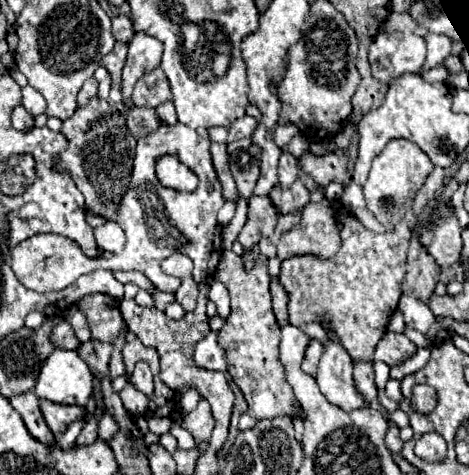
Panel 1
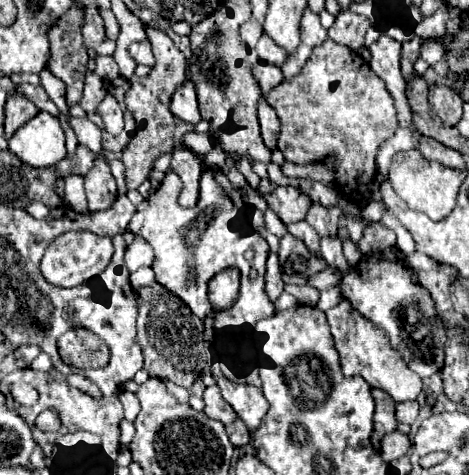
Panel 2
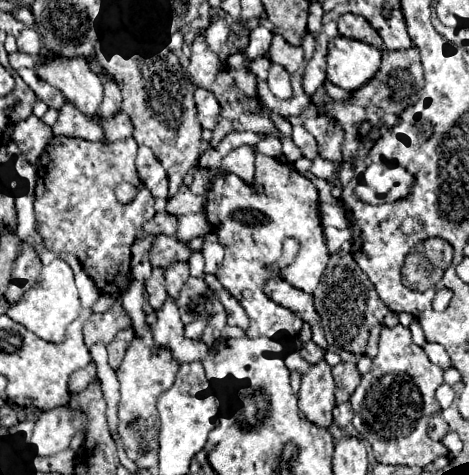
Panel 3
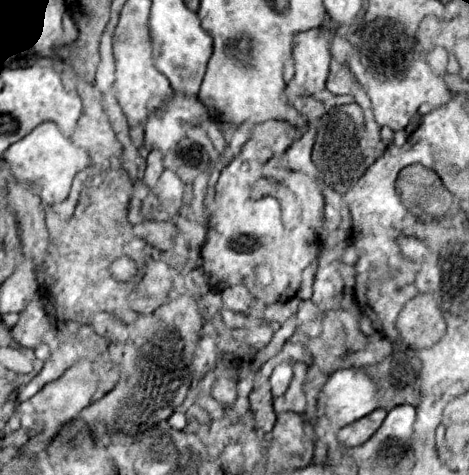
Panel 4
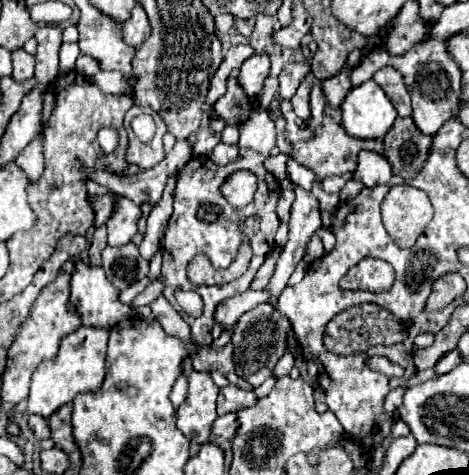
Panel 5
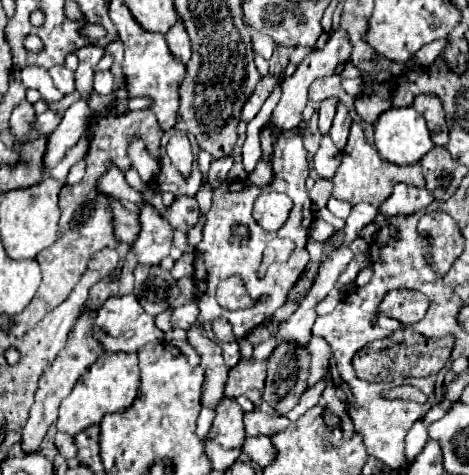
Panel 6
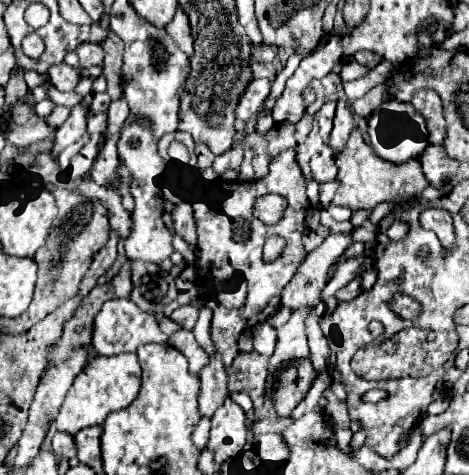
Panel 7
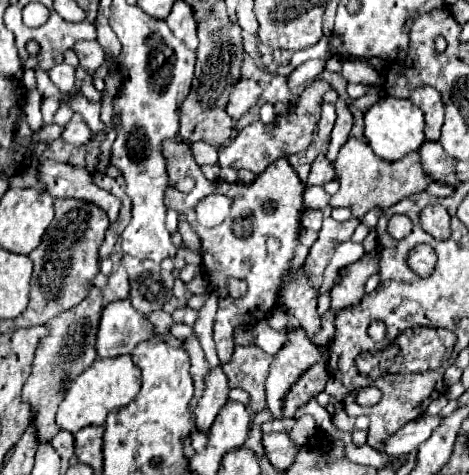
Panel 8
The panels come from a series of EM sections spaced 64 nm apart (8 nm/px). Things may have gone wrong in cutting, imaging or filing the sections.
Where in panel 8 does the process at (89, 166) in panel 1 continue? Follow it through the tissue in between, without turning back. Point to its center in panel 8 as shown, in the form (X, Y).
(314, 381)

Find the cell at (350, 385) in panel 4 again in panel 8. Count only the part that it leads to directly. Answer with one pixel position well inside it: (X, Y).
(394, 127)

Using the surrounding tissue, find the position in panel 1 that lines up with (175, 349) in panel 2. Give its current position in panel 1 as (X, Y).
(101, 136)

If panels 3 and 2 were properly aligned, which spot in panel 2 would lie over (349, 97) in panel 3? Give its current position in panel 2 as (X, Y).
(62, 165)

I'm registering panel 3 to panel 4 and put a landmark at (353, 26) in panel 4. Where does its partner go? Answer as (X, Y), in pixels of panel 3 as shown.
(359, 430)

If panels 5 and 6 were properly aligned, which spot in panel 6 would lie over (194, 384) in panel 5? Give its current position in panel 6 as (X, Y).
(223, 408)

